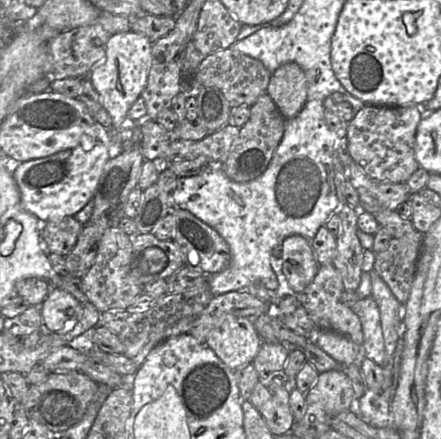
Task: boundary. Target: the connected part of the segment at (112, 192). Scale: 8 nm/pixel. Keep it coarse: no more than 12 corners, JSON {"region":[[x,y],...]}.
{"region":[[139,148],[110,158],[94,208],[65,257],[82,278],[113,218],[138,186],[145,158]]}

